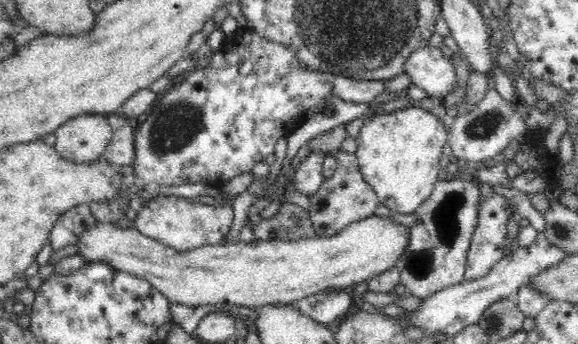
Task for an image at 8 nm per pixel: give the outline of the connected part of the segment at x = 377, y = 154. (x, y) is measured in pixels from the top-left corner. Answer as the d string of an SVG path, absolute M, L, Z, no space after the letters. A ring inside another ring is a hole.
M411 106L393 113L377 114L365 121L357 141L356 157L365 182L375 190L378 203L388 207L392 213L414 213L414 211L431 196L442 163L443 147L448 140L448 128L440 118L429 113L425 106Z

